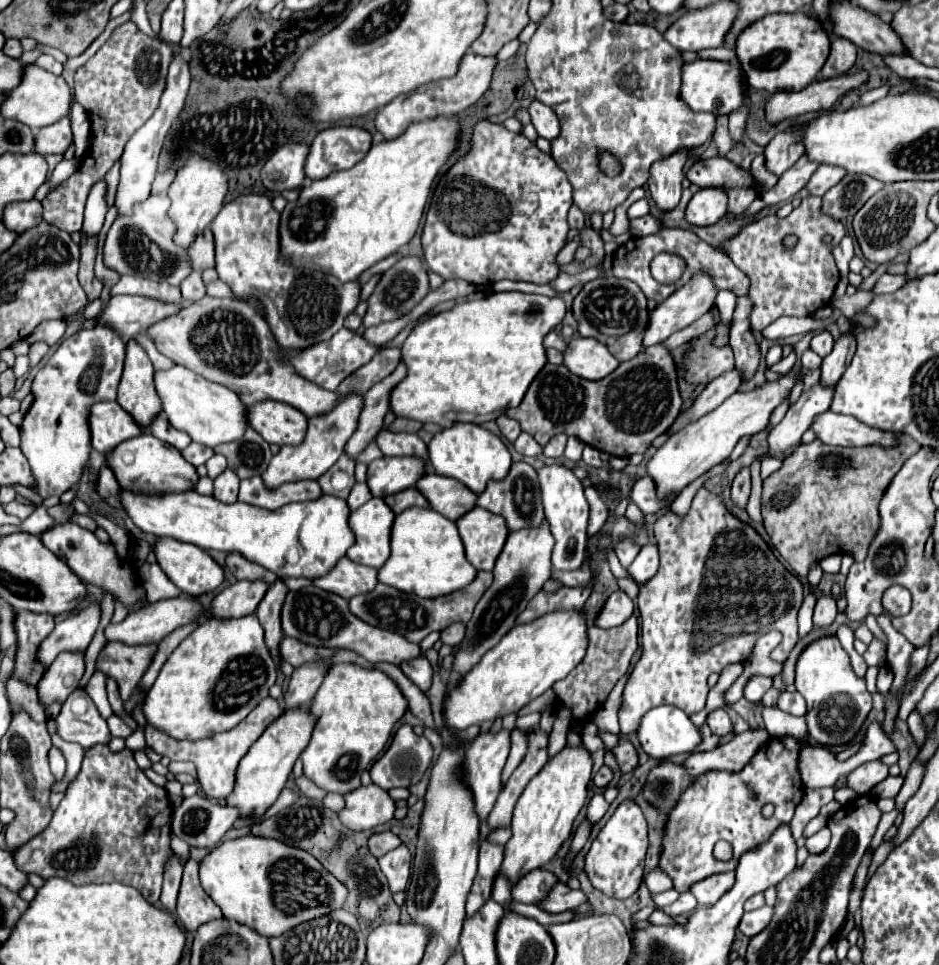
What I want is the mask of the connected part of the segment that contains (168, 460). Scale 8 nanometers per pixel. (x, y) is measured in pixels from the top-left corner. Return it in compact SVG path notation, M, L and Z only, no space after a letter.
M141 433L133 439L121 443L107 455L107 467L113 471L121 487L129 487L141 493L161 493L161 491L189 491L197 481L197 471L191 463L181 459L181 453L167 443L161 443L151 433Z

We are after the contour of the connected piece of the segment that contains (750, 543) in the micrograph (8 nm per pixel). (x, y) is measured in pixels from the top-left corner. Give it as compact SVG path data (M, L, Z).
M699 491L701 505L691 505L685 517L667 511L655 523L655 539L659 545L661 567L653 579L641 585L637 605L641 615L641 645L643 657L631 673L623 691L623 709L619 711L621 733L635 733L637 721L645 711L657 705L673 705L687 715L697 713L707 701L707 677L721 673L731 663L743 663L753 653L755 641L771 629L781 631L783 641L771 653L773 661L785 661L797 643L797 613L803 603L803 583L787 571L773 555L763 537L747 523L735 519L717 495L707 497L709 491Z

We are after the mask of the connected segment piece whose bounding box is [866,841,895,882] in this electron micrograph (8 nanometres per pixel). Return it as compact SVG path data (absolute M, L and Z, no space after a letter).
M891 841L883 842L874 852L872 863L869 867L867 880L868 882L870 878L873 876L877 868L885 861L885 859L888 857L889 853L893 851L895 847L893 847L893 843Z

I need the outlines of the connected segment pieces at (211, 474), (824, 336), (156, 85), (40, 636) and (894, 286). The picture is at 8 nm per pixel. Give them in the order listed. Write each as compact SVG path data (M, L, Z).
M213 455L213 457L205 463L205 467L207 467L207 477L209 477L209 479L215 479L217 475L221 475L221 473L227 469L227 461L225 461L223 455Z
M819 331L813 339L811 339L811 349L817 353L817 355L821 355L821 357L827 357L829 353L831 353L831 349L833 349L833 337L831 337L831 333L829 331Z
M133 21L123 23L113 31L109 41L87 61L87 69L79 71L81 77L87 73L87 83L75 83L75 99L79 99L89 115L91 123L91 145L83 159L79 159L77 171L57 187L53 187L41 201L43 219L61 227L67 233L81 231L83 209L91 187L105 177L113 163L121 157L121 151L129 137L155 113L159 99L165 91L167 69L173 59L171 45L145 35Z
M17 611L15 613L15 633L17 633L17 651L15 651L15 669L13 675L25 685L35 687L45 673L45 667L37 661L37 649L41 641L53 631L55 617L47 613Z
M881 275L875 285L873 285L873 293L875 295L887 295L887 293L895 293L897 289L901 289L905 285L905 275Z

